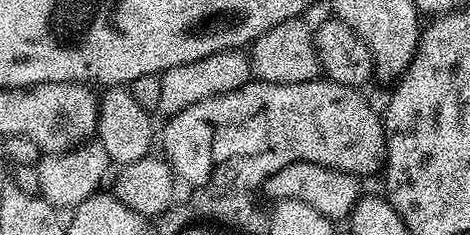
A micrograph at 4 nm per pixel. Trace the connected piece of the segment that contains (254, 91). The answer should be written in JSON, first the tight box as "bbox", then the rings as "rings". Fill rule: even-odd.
{"bbox":[161,78,387,190],"rings":[[[326,78],[292,84],[252,79],[237,90],[205,98],[176,116],[166,117],[167,125],[161,128],[162,155],[176,177],[195,188],[259,190],[277,170],[285,170],[293,162],[313,162],[356,178],[378,177],[387,162],[387,139],[382,115],[377,108],[375,112],[363,94],[358,88],[341,86]]]}

